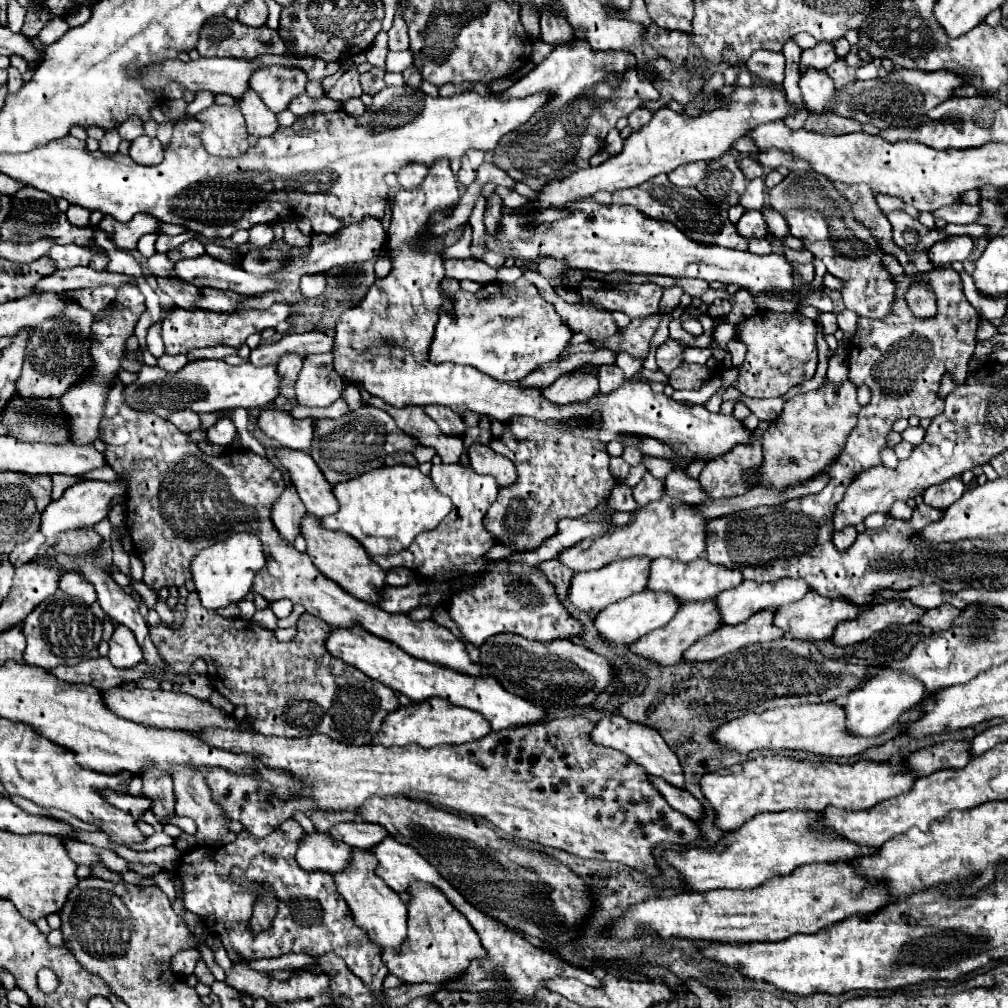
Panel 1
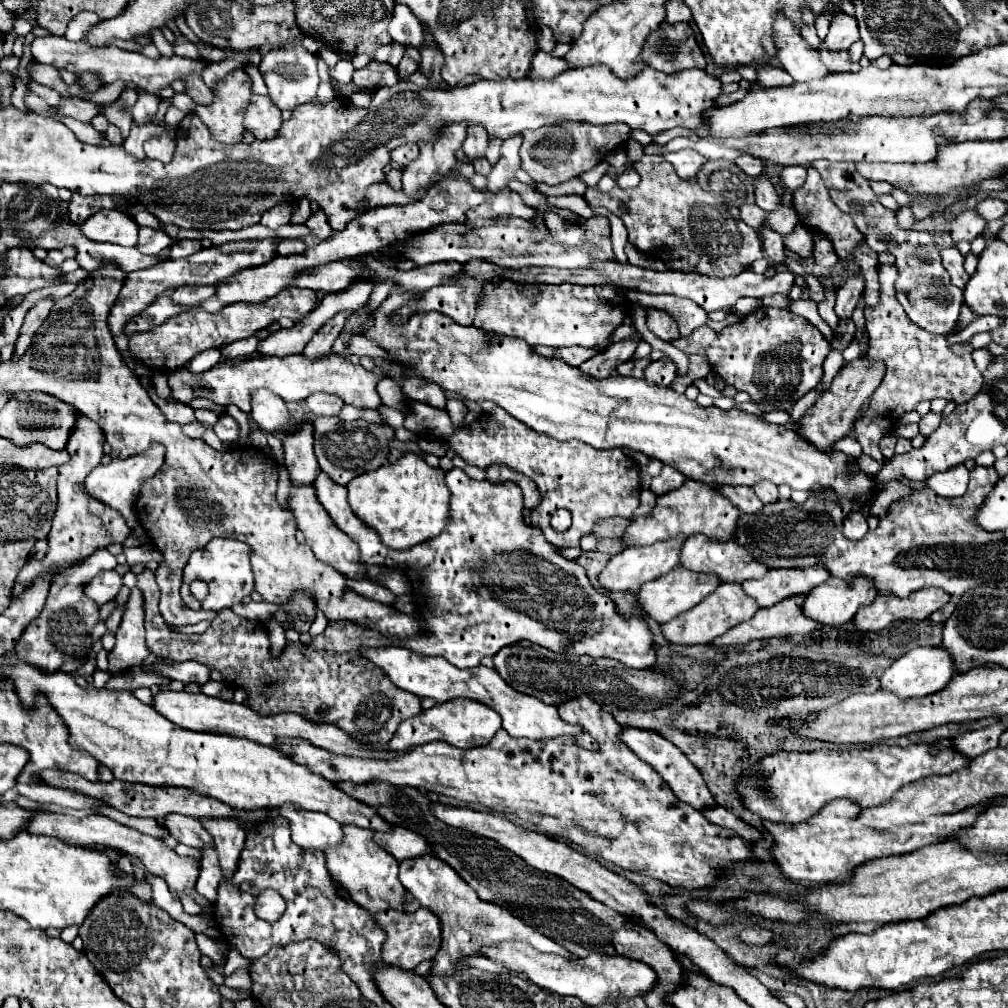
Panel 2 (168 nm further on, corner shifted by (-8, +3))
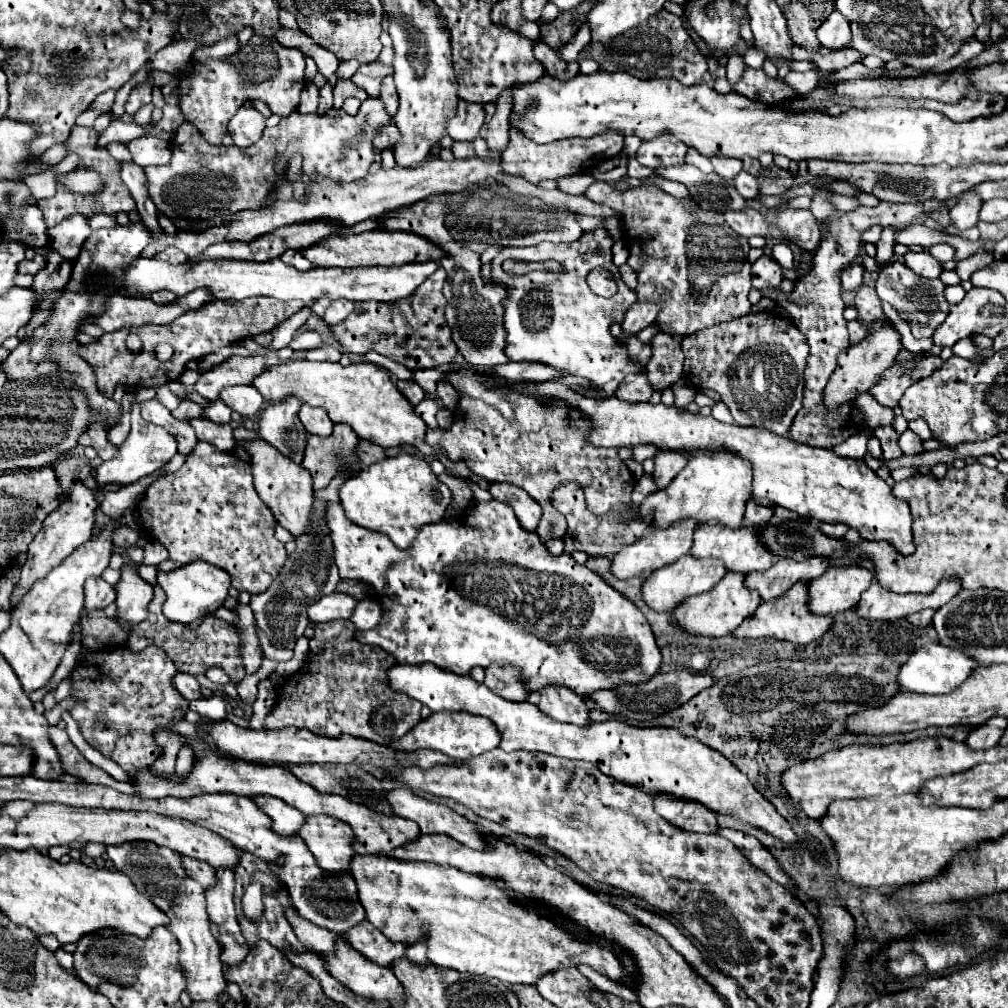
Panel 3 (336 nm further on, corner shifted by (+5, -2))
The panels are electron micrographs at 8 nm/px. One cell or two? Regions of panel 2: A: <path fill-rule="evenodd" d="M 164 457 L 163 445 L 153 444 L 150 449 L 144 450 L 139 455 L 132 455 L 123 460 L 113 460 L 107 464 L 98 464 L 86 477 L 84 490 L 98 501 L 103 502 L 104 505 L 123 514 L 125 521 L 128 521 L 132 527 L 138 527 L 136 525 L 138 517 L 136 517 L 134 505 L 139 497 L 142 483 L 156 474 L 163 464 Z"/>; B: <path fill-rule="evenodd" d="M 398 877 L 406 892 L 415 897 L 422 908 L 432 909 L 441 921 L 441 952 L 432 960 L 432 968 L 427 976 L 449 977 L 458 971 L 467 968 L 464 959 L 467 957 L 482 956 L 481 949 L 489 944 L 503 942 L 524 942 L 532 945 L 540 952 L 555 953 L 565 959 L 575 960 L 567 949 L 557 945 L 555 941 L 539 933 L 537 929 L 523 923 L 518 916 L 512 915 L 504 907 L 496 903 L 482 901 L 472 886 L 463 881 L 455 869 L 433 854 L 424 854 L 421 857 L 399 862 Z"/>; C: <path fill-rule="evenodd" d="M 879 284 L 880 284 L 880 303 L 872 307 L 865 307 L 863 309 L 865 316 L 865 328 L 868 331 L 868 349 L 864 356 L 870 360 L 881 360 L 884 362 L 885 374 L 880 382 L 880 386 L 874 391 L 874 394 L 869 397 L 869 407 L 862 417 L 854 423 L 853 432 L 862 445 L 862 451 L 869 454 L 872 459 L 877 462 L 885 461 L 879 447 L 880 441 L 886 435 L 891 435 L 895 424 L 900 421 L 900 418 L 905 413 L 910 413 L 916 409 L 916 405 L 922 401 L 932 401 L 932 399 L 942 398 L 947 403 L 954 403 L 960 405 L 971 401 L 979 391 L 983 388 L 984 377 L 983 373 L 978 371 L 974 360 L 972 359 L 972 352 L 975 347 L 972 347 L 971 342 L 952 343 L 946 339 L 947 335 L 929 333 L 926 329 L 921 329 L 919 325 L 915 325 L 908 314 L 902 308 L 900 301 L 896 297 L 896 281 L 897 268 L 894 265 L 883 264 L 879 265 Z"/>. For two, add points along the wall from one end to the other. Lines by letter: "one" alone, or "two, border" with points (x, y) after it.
A: one
B: one
C: one

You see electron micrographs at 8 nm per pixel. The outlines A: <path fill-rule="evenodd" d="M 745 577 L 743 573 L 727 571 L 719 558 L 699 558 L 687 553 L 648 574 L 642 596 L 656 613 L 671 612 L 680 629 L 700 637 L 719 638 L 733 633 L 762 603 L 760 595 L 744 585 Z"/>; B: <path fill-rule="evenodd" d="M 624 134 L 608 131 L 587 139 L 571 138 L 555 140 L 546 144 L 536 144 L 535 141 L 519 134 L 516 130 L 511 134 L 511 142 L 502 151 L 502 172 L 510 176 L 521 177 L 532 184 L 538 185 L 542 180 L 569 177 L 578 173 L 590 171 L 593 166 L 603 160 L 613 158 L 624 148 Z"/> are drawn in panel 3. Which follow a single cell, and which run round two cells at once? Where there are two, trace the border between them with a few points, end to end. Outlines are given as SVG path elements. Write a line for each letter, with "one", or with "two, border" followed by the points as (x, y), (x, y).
A: two, border (728, 571), (708, 590), (687, 597), (671, 612)
B: one

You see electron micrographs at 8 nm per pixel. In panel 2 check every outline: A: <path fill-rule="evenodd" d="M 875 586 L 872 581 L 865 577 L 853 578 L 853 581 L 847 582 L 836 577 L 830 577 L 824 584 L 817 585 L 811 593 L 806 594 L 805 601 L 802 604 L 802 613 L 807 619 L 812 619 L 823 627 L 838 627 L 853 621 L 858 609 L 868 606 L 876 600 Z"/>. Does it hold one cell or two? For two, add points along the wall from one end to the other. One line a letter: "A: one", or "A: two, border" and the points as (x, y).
A: one

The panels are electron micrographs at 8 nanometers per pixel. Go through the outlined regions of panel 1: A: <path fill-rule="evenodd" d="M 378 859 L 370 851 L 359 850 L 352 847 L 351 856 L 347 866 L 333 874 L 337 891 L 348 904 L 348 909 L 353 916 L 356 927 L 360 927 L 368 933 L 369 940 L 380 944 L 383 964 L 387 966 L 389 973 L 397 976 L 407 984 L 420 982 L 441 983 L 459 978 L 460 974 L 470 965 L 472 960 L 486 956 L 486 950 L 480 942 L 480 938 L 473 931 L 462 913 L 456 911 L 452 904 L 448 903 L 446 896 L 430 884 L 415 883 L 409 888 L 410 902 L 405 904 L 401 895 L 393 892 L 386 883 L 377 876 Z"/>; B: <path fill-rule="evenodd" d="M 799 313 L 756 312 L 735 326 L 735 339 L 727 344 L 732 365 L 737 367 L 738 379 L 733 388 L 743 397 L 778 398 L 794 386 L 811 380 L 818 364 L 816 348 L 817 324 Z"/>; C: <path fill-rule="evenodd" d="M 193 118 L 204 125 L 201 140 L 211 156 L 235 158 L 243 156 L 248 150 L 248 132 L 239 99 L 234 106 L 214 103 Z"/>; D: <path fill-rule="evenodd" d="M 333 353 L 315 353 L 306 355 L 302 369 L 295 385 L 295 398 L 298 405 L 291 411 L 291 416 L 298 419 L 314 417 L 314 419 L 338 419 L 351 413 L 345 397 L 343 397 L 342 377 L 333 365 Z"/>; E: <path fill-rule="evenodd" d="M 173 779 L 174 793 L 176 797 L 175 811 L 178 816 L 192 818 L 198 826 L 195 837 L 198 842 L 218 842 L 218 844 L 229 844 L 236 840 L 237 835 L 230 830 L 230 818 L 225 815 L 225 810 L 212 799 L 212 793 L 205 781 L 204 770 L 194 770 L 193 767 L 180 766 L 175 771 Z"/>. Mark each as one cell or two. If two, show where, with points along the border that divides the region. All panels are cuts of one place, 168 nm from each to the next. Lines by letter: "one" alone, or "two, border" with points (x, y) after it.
A: two, border (407, 904), (405, 938), (398, 947), (386, 947), (383, 949)
B: two, border (735, 339), (746, 349), (743, 361), (737, 367)
C: one
D: two, border (341, 397), (338, 397), (327, 406), (298, 406)
E: one

